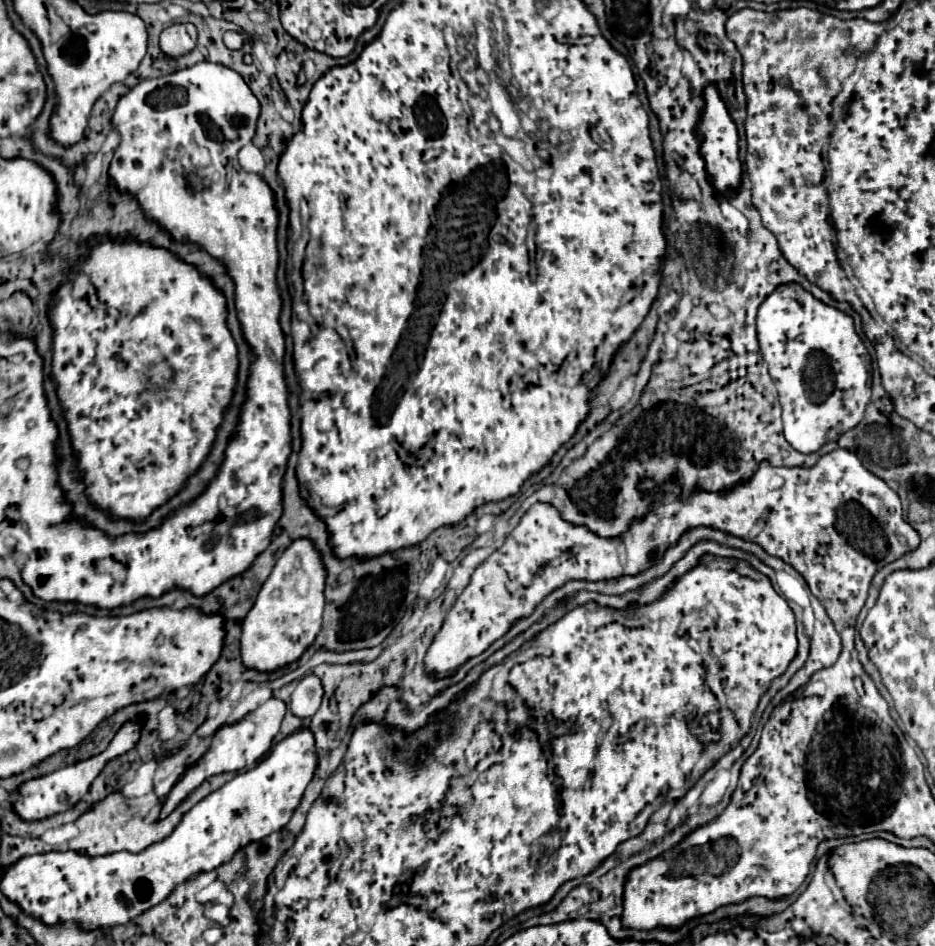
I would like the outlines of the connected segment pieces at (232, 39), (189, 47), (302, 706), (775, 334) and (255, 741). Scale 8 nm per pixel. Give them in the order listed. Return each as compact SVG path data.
M227 31L227 33L225 33L225 37L223 37L223 41L225 41L225 47L227 47L227 49L231 49L231 51L241 49L241 47L243 47L243 43L245 43L243 35L241 35L241 33L237 33L237 31Z
M191 23L171 25L171 27L163 29L163 33L159 37L161 51L171 59L177 59L177 57L193 51L195 45L197 45L197 29Z
M305 675L291 695L291 711L297 717L311 717L323 699L323 685L315 675Z
M799 283L779 285L757 311L757 337L763 359L769 365L769 375L779 391L779 402L783 407L783 435L793 449L813 453L827 441L837 441L863 419L865 407L871 399L871 385L867 385L871 357L855 333L855 323L847 313L825 305Z
M269 699L265 701L263 705L259 705L255 711L247 713L241 721L235 721L235 723L225 723L221 725L213 739L211 739L211 745L207 747L207 751L203 753L203 757L199 761L195 761L185 773L183 777L173 785L171 793L163 799L161 803L161 811L159 811L159 819L165 819L169 817L205 779L213 777L213 775L219 775L219 773L229 773L229 771L239 771L239 769L245 769L253 763L257 763L271 747L273 743L273 737L279 733L279 727L281 727L281 721L285 717L285 703L281 699Z

